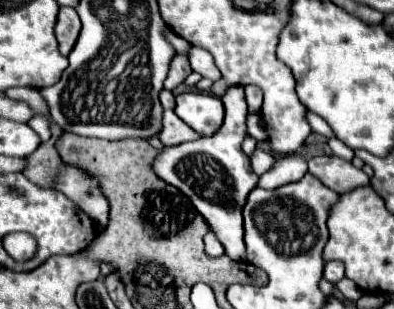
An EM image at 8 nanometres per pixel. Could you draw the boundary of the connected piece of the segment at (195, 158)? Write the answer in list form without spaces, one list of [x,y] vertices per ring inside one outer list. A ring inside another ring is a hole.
[[[232,87],[224,97],[222,103],[226,107],[226,117],[220,131],[212,137],[202,137],[190,143],[180,143],[174,147],[164,147],[158,151],[152,169],[154,173],[164,179],[168,185],[180,189],[184,195],[190,197],[194,207],[202,213],[210,229],[218,235],[220,243],[226,249],[226,255],[232,261],[244,263],[246,259],[246,245],[244,245],[244,227],[242,227],[242,207],[246,203],[248,191],[252,191],[258,183],[258,175],[250,167],[250,157],[242,151],[242,141],[248,135],[246,131],[246,101],[244,89]],[[224,185],[228,189],[228,199],[224,201]]]

